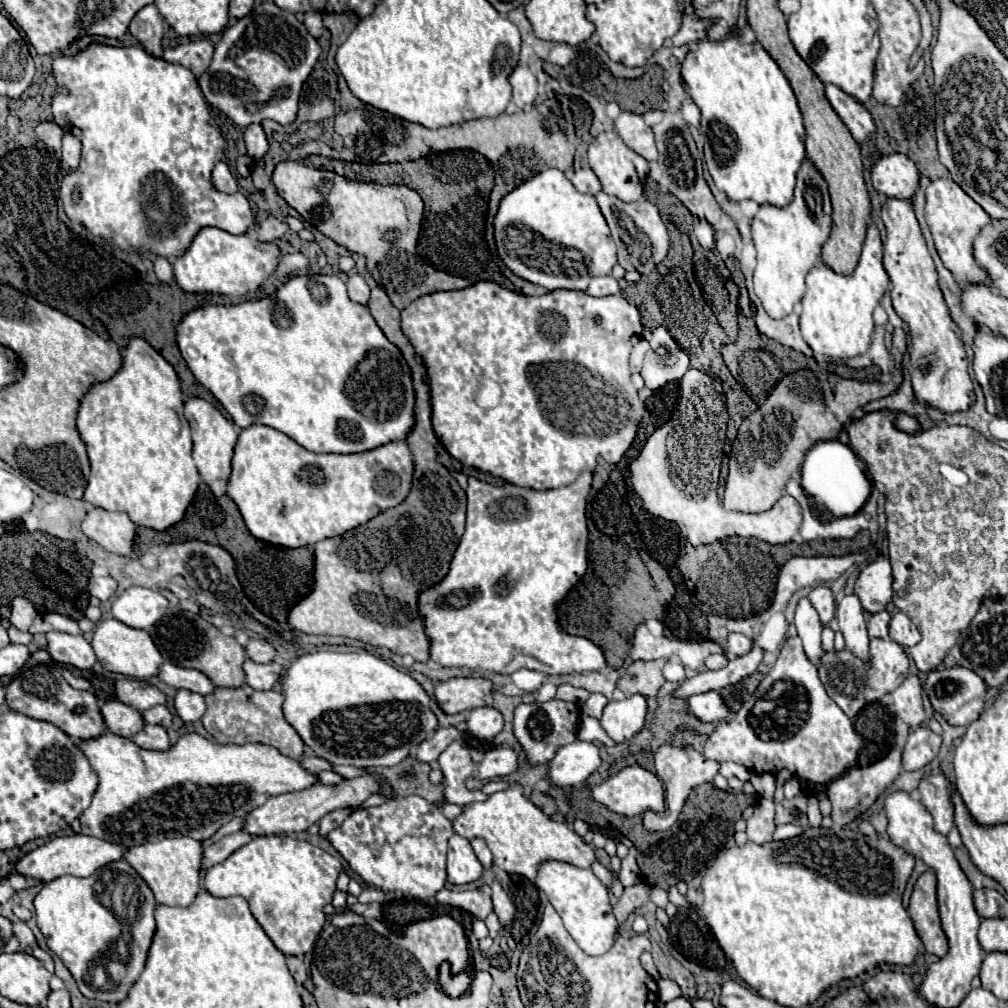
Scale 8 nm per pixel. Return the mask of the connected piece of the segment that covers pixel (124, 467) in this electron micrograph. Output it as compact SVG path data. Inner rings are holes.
M132 336L130 342L120 348L120 352L122 366L118 372L106 382L92 384L90 390L80 398L76 428L86 444L90 460L90 478L84 500L92 506L126 512L136 526L166 530L182 520L200 482L192 460L190 426L182 416L184 402L180 382L174 368L144 338Z

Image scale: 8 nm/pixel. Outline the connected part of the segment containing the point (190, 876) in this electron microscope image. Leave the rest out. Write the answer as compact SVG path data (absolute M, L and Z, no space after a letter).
M186 836L160 840L152 844L134 846L126 852L128 864L146 880L152 888L158 904L168 906L190 906L200 890L200 864L202 864L202 844Z

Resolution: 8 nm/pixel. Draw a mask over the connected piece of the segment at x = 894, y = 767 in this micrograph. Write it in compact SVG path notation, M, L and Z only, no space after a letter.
M894 746L882 760L866 766L866 768L850 768L836 780L828 784L828 798L832 802L832 820L840 826L852 822L860 812L864 812L892 782L894 778L902 772L902 746Z

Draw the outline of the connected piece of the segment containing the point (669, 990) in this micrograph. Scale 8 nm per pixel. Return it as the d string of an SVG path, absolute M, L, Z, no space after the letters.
M658 980L658 988L660 988L660 998L662 998L662 1002L672 1000L674 996L680 996L680 988L678 988L676 982L672 982L672 980Z

